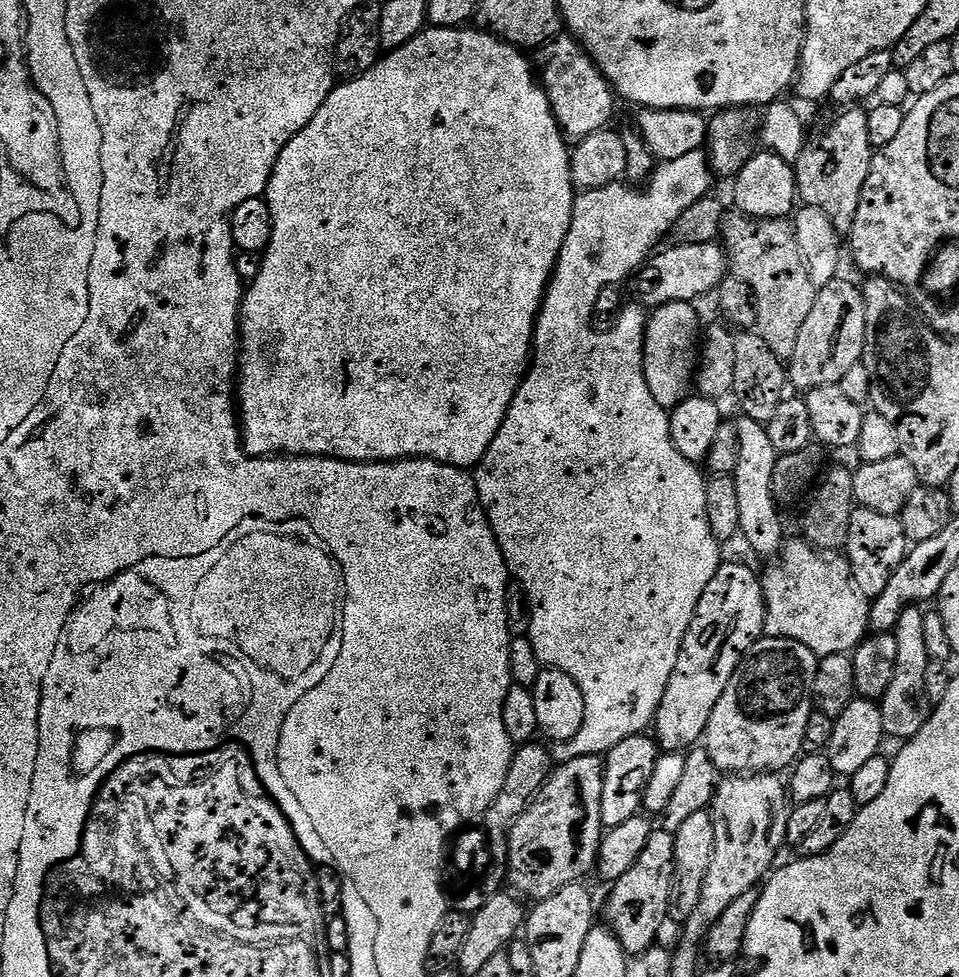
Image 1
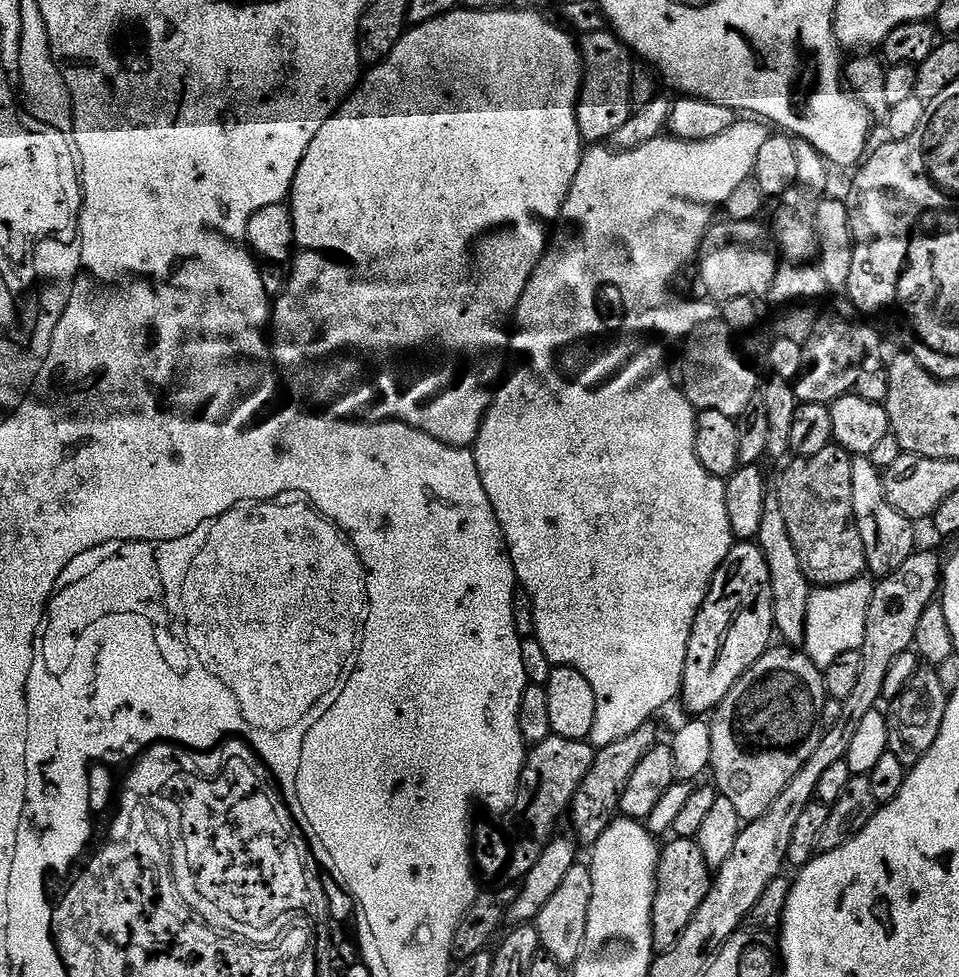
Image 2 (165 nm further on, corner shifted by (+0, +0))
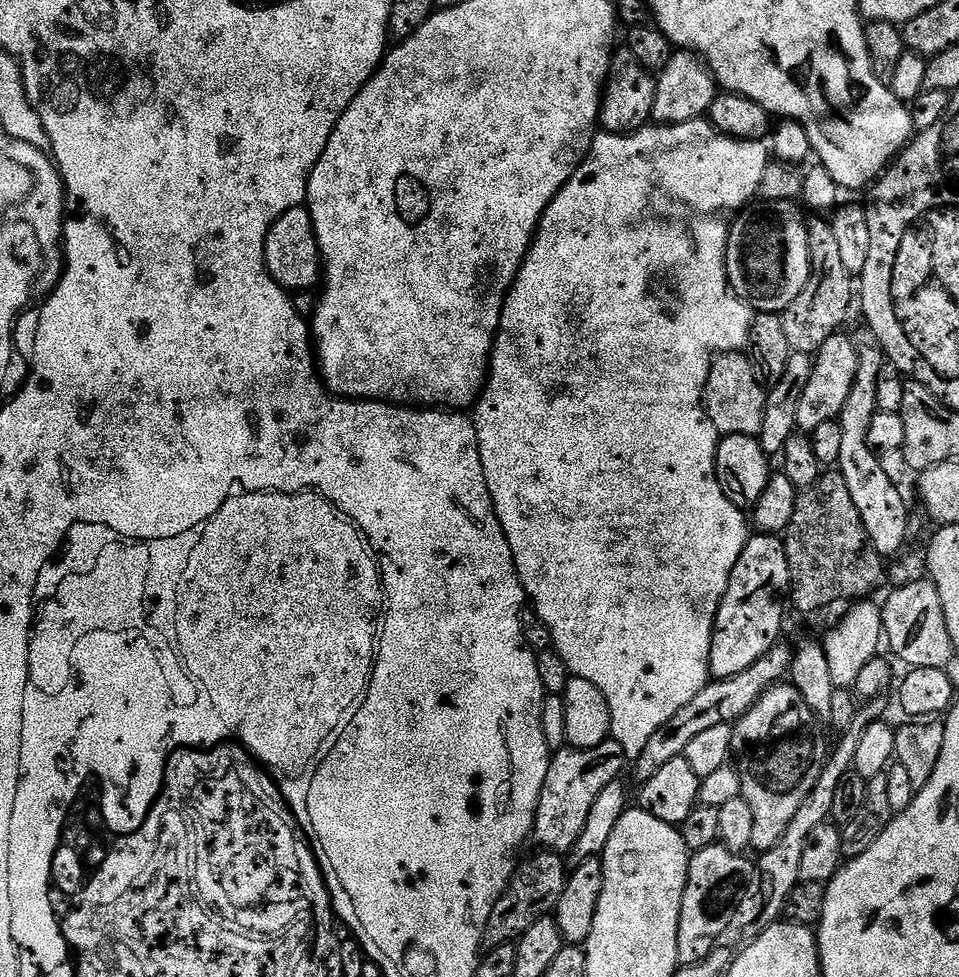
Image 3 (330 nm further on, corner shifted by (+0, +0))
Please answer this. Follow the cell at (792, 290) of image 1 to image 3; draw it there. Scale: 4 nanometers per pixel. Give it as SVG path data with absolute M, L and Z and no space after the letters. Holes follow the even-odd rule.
M809 219L808 237L812 255L810 278L806 286L802 286L802 294L798 294L794 302L790 302L782 317L791 351L815 354L822 342L837 335L838 330L843 329L840 327L847 322L848 311L854 308L854 277L848 273L838 254L834 230L827 219Z

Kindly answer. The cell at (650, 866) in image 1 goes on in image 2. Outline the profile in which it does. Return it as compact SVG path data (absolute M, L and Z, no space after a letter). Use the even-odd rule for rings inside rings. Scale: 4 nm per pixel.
M672 838L668 845L665 843L661 847L660 865L656 867L656 897L652 907L652 948L657 953L669 952L678 942L682 930L686 930L686 926L690 926L694 914L698 914L698 906L702 906L702 902L706 902L712 889L713 879L713 869L709 868L706 858L702 858L702 850L696 844L695 839Z

